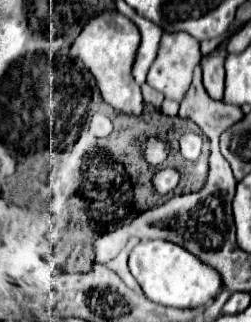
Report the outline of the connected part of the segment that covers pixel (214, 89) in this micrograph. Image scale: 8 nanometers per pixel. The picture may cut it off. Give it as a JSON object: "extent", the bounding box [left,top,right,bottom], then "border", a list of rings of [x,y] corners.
{"extent":[200,35,232,99],"border":[[[232,35],[226,37],[212,53],[204,55],[200,61],[202,73],[204,73],[204,87],[212,99],[222,99],[222,93],[224,93],[224,77],[226,77],[224,61],[228,57],[226,45],[228,45],[230,37]]]}

